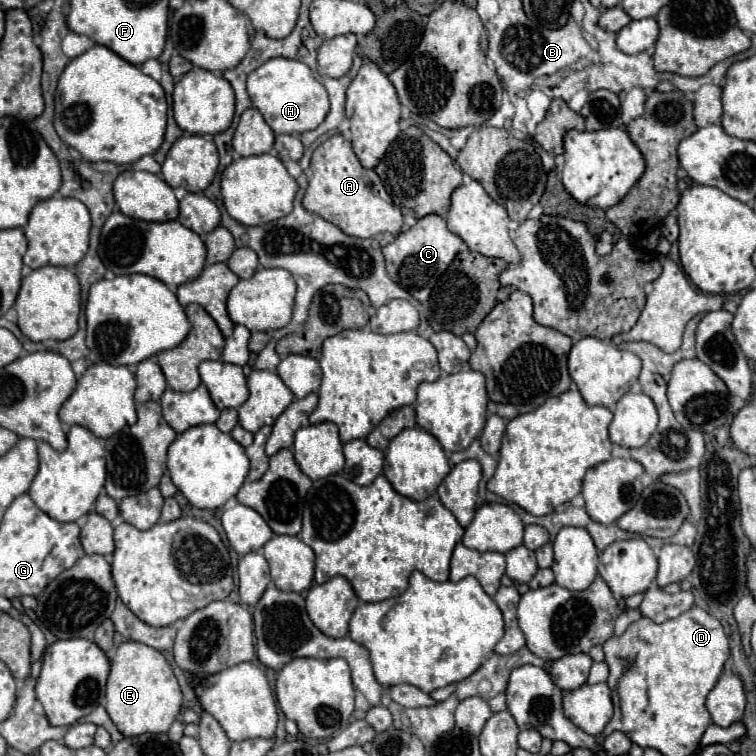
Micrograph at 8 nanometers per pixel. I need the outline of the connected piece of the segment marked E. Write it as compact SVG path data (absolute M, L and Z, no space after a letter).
M124 641L110 659L110 677L105 687L106 711L124 737L142 733L166 733L182 707L182 691L168 659L154 647Z

